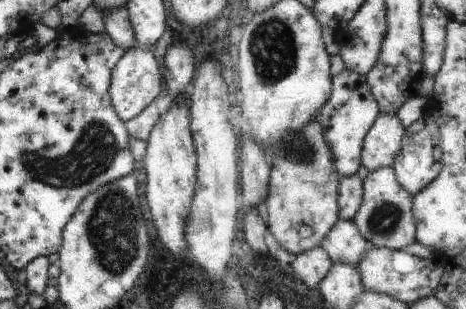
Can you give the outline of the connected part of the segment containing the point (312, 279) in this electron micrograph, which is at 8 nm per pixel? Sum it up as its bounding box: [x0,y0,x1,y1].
[294,246,332,288]

